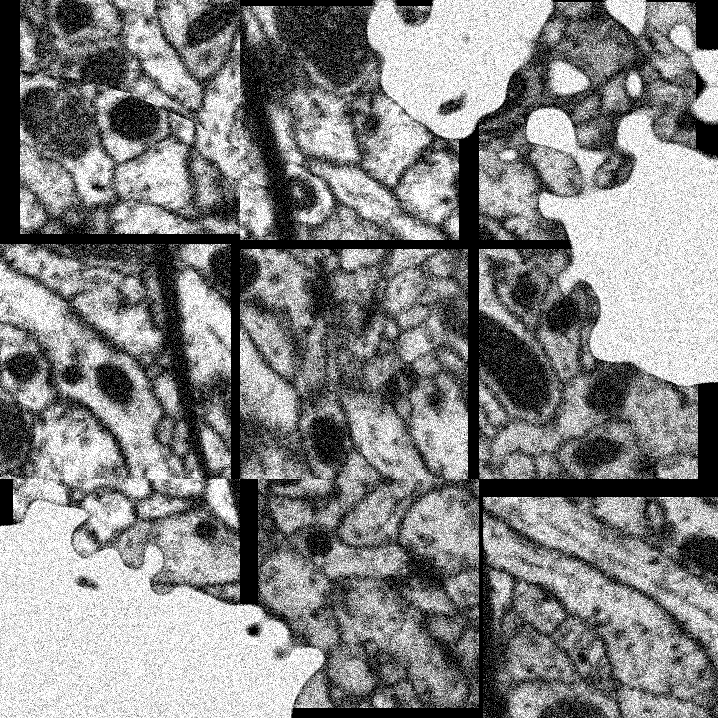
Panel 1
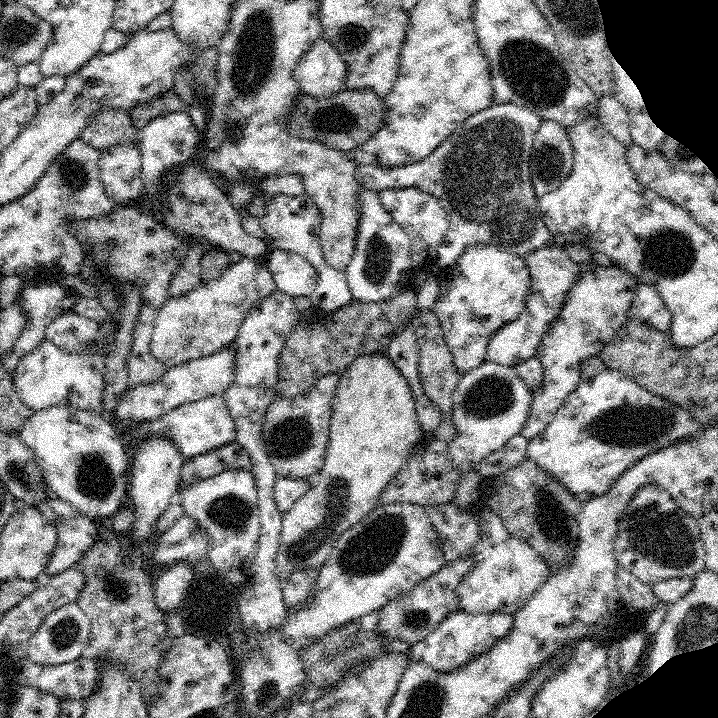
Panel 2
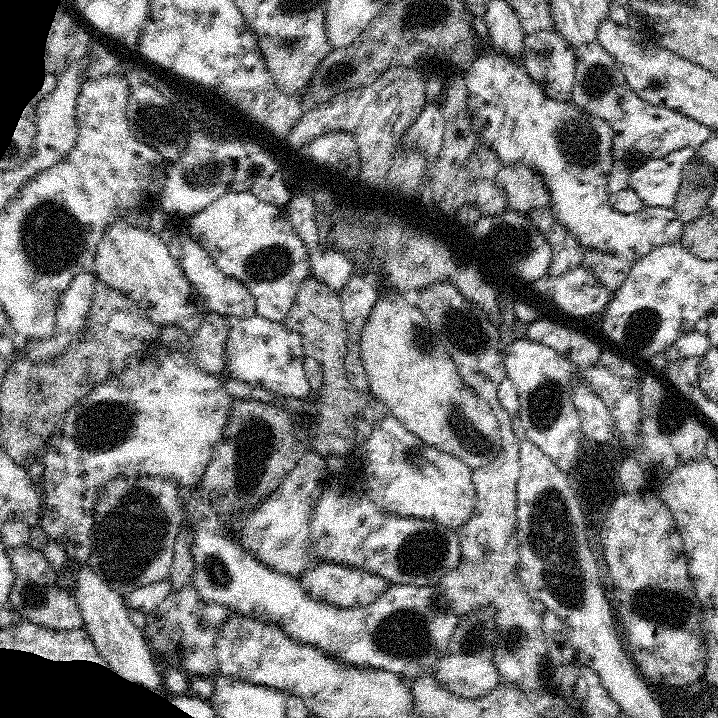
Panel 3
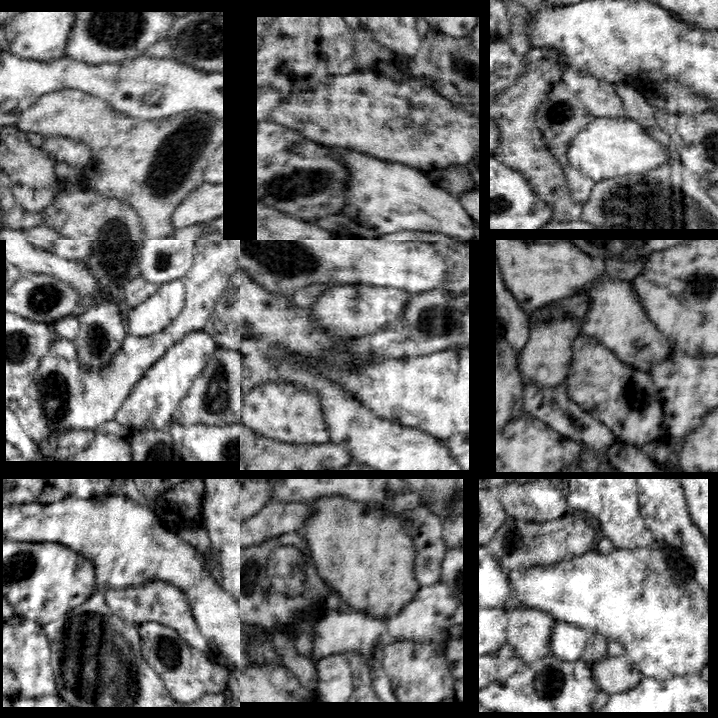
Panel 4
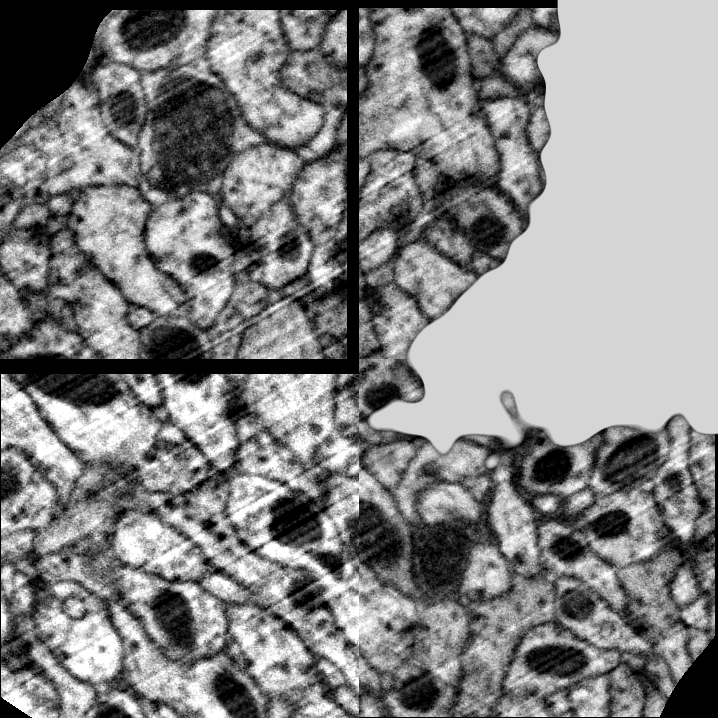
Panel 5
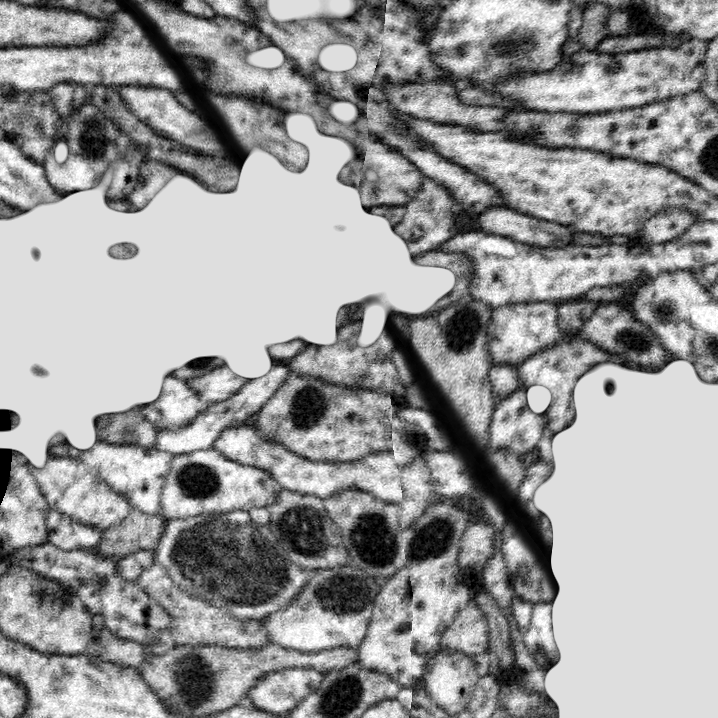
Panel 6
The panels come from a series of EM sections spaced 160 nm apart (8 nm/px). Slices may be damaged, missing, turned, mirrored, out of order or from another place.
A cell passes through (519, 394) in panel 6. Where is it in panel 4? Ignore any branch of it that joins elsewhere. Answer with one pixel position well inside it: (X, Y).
(427, 618)

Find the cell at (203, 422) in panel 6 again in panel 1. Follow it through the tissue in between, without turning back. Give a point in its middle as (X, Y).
(223, 90)

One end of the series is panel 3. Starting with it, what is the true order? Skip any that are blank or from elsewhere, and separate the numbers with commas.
3, 2, 5, 4, 1, 6

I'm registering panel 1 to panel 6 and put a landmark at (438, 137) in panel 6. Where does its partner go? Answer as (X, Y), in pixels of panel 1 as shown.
(613, 528)

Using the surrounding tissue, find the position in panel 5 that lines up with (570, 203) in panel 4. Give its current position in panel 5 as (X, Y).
(462, 622)

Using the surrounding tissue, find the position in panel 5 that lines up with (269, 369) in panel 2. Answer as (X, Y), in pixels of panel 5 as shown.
(391, 338)

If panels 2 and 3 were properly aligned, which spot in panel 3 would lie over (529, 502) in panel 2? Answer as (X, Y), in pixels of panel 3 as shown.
(263, 465)

